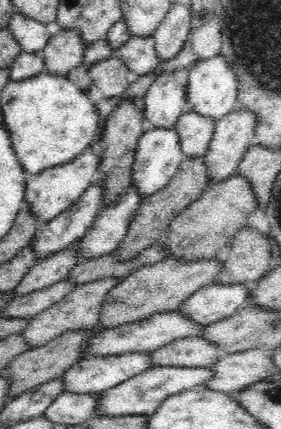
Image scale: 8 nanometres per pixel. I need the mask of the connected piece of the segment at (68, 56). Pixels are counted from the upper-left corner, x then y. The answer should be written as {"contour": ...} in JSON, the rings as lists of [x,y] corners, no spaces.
{"contour":[[[60,30],[57,35],[49,37],[44,47],[45,71],[66,76],[74,68],[84,65],[87,47],[78,30]]]}

